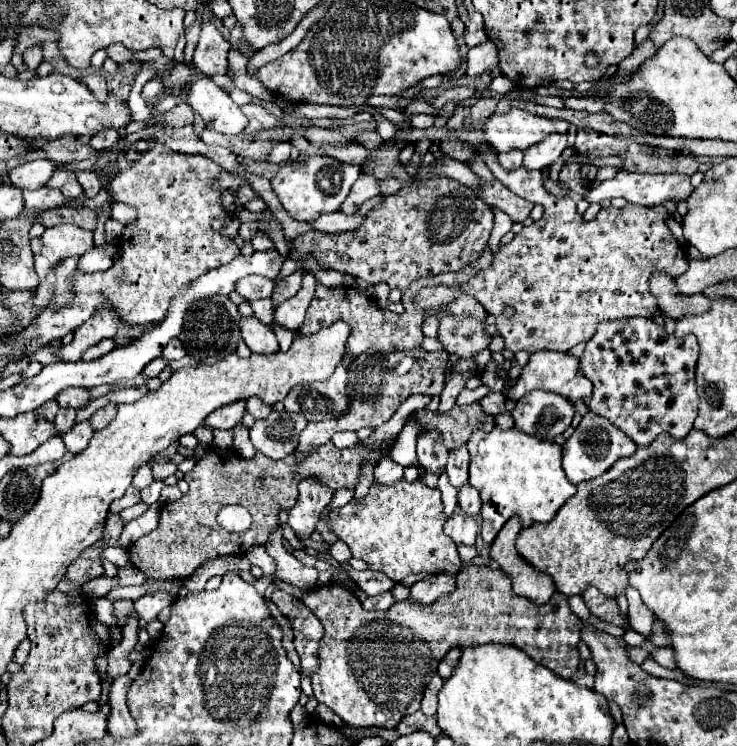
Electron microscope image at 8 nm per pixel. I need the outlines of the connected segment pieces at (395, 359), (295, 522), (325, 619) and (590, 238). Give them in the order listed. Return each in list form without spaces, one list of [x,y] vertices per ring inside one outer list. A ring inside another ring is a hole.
[[[412,348],[412,350],[402,350],[402,352],[376,352],[368,350],[360,354],[350,366],[348,366],[348,410],[340,418],[324,420],[324,422],[312,422],[304,428],[300,434],[298,450],[302,454],[308,454],[312,446],[320,446],[330,442],[332,434],[340,430],[360,430],[364,426],[378,428],[390,416],[398,410],[398,406],[412,394],[440,394],[444,390],[446,382],[446,364],[448,364],[448,352],[438,350],[438,352],[426,352],[422,348]]]
[[[318,480],[300,482],[300,496],[296,506],[288,512],[288,526],[300,540],[306,540],[314,530],[320,512],[330,504],[332,492]]]
[[[466,566],[458,572],[458,586],[454,592],[438,598],[432,604],[420,604],[416,600],[402,600],[392,604],[386,612],[368,612],[362,608],[356,594],[340,584],[324,584],[304,590],[302,602],[324,626],[324,638],[320,642],[320,664],[312,674],[312,688],[318,702],[334,710],[346,724],[366,728],[396,728],[396,724],[420,710],[420,700],[426,684],[434,676],[438,662],[452,646],[474,646],[486,642],[512,644],[524,650],[532,660],[544,664],[554,674],[570,678],[580,664],[580,618],[570,610],[566,596],[556,592],[548,604],[534,604],[532,600],[518,596],[512,590],[512,580],[502,570],[490,570],[482,566]]]
[[[488,146],[482,150],[482,158],[494,178],[500,180],[510,192],[544,206],[544,216],[538,222],[522,228],[522,232],[518,232],[510,244],[502,244],[500,250],[494,254],[492,264],[480,270],[472,280],[462,284],[462,292],[480,300],[486,312],[496,316],[498,332],[510,352],[526,350],[532,354],[544,348],[568,352],[578,342],[588,342],[602,320],[622,320],[634,316],[652,318],[658,310],[658,304],[648,290],[650,274],[666,272],[670,276],[680,276],[688,269],[686,252],[680,248],[670,228],[666,226],[664,218],[668,216],[668,212],[662,206],[644,208],[638,204],[628,204],[622,210],[610,206],[606,210],[600,210],[594,220],[586,222],[576,212],[576,204],[570,196],[554,198],[544,190],[540,170],[528,170],[524,166],[506,170],[498,162],[498,152],[490,150]],[[506,304],[514,308],[514,316],[508,320],[500,316]]]

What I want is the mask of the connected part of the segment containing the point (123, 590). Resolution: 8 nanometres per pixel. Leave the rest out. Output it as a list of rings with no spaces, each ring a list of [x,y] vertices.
[[[142,584],[139,586],[118,586],[112,589],[105,596],[112,601],[116,600],[130,600],[135,602],[148,592],[148,586]]]

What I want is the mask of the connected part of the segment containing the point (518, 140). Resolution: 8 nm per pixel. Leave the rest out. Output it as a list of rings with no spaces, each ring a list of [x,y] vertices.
[[[510,108],[504,114],[494,112],[484,120],[482,134],[488,144],[498,152],[508,152],[512,148],[526,150],[532,144],[544,140],[550,132],[568,132],[570,124],[564,120],[552,120],[544,116],[530,114],[522,108]]]

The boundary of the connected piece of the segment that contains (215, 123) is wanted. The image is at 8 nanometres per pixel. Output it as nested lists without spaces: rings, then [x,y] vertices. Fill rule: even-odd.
[[[208,76],[192,82],[180,92],[180,96],[196,114],[200,114],[206,128],[210,130],[236,136],[248,124],[248,118],[244,116],[240,106],[234,104],[230,94]]]

